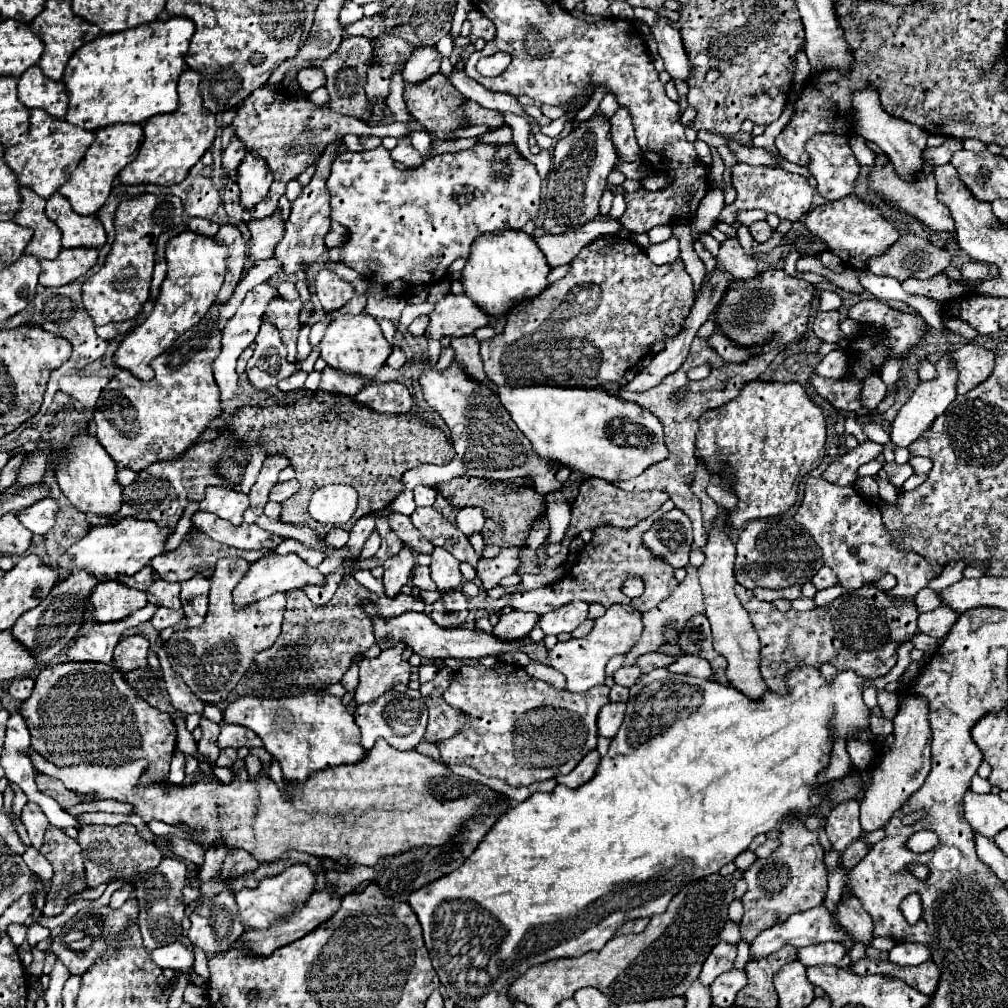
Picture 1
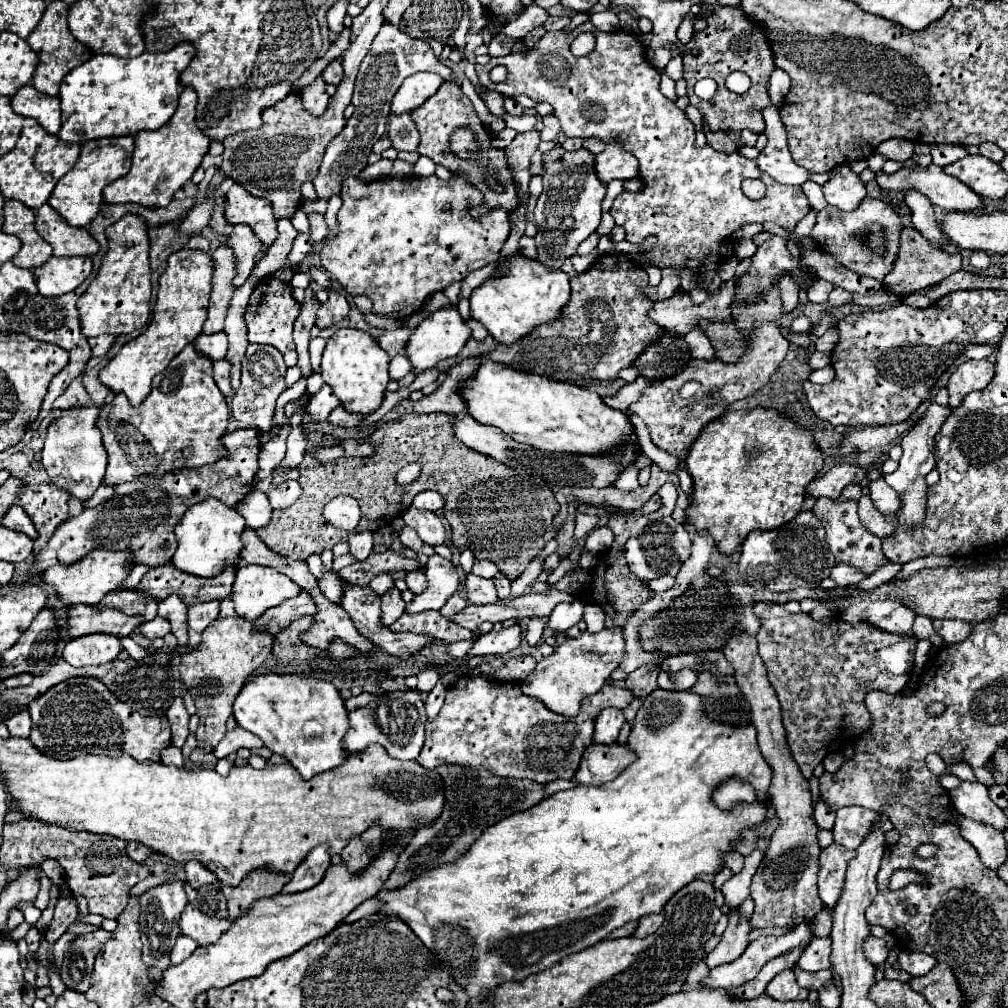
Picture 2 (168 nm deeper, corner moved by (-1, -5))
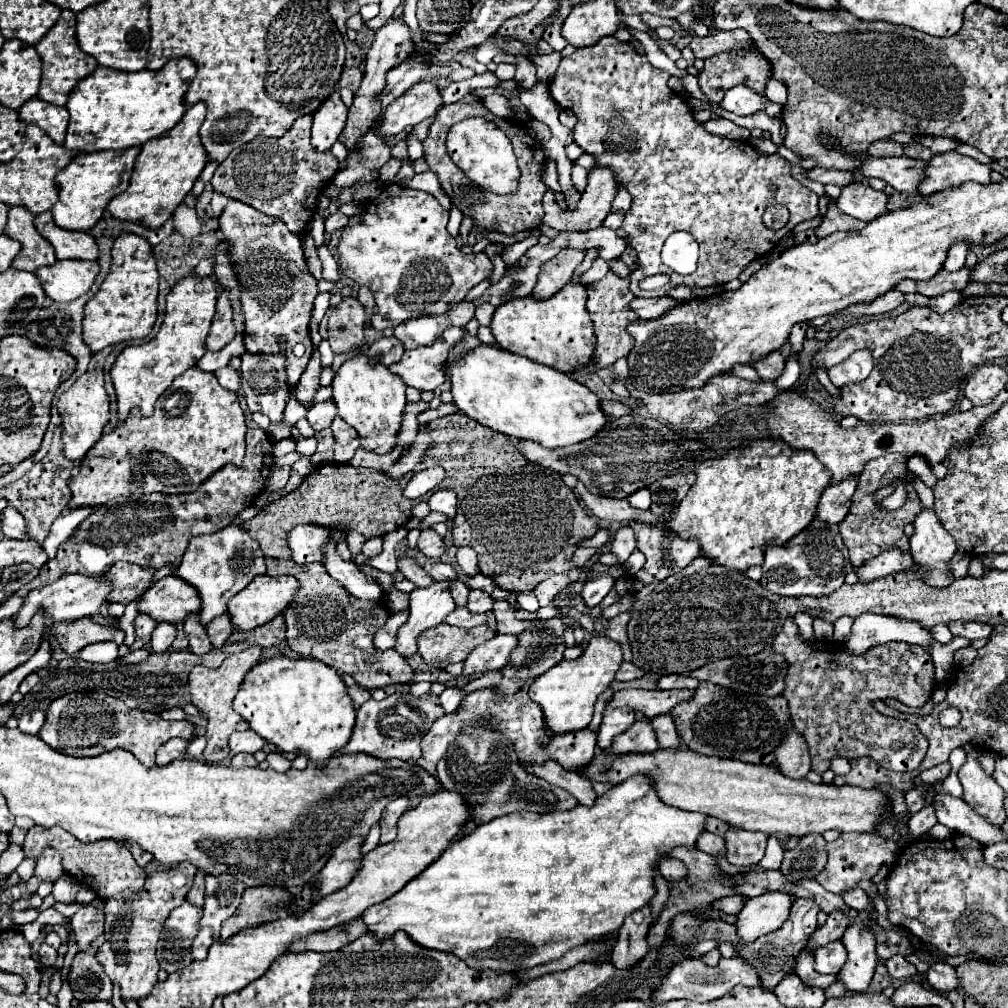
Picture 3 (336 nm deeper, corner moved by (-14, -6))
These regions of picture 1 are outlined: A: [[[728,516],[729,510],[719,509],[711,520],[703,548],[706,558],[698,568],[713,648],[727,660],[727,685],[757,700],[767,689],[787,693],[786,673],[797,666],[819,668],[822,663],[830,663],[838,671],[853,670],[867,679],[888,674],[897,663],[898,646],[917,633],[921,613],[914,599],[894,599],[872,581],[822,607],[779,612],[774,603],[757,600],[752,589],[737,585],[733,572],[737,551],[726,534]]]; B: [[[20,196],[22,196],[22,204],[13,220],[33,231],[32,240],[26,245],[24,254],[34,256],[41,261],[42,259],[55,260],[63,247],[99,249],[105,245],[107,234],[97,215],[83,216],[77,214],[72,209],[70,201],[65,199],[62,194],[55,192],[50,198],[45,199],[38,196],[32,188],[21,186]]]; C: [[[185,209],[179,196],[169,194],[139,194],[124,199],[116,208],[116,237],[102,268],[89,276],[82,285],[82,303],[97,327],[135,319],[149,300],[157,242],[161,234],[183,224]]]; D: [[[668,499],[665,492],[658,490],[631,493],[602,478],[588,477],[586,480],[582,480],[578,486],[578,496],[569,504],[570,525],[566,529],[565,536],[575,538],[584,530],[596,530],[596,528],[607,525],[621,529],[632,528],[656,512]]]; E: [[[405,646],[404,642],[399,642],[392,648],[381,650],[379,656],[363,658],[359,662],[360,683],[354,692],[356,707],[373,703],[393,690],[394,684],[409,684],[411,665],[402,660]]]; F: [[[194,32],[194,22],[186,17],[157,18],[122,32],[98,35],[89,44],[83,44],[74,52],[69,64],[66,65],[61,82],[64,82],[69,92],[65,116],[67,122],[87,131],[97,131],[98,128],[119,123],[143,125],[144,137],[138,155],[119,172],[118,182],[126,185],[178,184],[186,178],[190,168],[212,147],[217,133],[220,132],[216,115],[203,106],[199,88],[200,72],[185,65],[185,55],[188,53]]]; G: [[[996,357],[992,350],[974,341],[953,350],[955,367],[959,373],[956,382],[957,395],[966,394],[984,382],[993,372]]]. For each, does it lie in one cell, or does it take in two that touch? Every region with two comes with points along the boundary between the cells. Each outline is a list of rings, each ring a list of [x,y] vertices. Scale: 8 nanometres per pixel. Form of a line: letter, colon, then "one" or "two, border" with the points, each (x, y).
A: two, border (736, 584), (734, 593), (749, 616), (757, 634), (760, 646), (758, 669), (767, 688)
B: two, border (47, 199), (44, 211), (60, 231), (62, 247)
C: one
D: one
E: one
F: two, border (186, 66), (176, 84), (178, 105), (175, 109), (153, 115), (142, 124)
G: one

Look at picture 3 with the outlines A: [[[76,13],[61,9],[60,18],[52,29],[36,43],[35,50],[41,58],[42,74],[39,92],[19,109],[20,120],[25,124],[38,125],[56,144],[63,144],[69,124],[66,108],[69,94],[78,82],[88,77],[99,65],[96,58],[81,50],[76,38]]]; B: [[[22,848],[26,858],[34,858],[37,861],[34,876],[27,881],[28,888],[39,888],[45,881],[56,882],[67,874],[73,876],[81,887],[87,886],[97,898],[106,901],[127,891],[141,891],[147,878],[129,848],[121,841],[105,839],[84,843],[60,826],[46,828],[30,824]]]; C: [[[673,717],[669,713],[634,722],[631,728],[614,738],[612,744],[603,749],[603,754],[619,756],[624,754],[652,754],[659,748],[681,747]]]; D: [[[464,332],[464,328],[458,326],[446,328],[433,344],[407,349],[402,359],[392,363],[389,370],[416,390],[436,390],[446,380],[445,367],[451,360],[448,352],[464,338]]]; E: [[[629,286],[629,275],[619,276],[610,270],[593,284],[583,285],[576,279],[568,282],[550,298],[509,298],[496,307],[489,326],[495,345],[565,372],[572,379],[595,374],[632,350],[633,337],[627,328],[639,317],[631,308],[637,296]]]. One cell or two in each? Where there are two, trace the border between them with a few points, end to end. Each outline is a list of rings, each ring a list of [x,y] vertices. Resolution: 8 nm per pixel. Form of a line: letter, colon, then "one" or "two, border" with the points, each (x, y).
A: two, border (36, 95), (45, 101), (56, 103), (60, 106), (65, 105)
B: two, border (38, 861), (39, 855), (50, 846), (59, 853), (62, 869), (66, 873)
C: two, border (649, 719), (649, 724), (653, 729), (659, 747)
D: one
E: two, border (585, 285), (585, 309), (592, 322), (595, 343), (585, 364), (567, 373)

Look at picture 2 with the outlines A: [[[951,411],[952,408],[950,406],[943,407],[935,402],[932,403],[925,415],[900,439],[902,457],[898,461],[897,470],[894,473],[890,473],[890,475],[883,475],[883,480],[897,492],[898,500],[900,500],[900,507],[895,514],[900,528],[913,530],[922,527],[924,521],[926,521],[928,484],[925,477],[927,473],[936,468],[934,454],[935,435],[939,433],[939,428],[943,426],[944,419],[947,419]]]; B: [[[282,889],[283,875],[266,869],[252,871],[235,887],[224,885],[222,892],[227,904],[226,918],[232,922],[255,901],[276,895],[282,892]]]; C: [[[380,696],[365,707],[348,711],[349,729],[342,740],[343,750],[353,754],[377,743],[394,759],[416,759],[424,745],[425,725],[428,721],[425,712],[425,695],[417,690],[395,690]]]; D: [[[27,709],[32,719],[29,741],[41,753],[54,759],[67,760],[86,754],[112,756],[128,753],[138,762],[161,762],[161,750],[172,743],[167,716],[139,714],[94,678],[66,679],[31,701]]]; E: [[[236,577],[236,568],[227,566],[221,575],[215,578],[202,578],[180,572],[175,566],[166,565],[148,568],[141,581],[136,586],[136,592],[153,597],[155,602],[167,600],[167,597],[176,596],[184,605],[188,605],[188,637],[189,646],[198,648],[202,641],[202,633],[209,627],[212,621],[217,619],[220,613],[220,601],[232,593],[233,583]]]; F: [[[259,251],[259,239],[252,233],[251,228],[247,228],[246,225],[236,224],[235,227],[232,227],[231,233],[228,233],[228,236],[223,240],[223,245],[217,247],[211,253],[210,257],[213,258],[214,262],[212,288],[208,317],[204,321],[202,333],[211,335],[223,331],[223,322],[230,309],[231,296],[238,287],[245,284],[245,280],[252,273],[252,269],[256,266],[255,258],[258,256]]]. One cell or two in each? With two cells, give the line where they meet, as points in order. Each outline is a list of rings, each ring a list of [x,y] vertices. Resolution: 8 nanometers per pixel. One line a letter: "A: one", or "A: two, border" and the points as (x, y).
A: one
B: one
C: one
D: one
E: two, border (219, 601), (214, 599), (192, 604), (189, 607)
F: two, border (223, 246), (231, 250), (235, 260), (235, 272), (231, 283), (236, 289)

